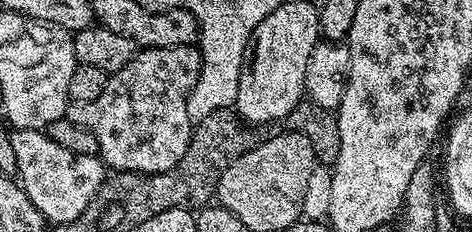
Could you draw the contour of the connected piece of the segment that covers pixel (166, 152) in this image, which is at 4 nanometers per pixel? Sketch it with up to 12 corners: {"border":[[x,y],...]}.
{"border":[[200,47],[143,48],[76,105],[118,173],[187,154]]}

